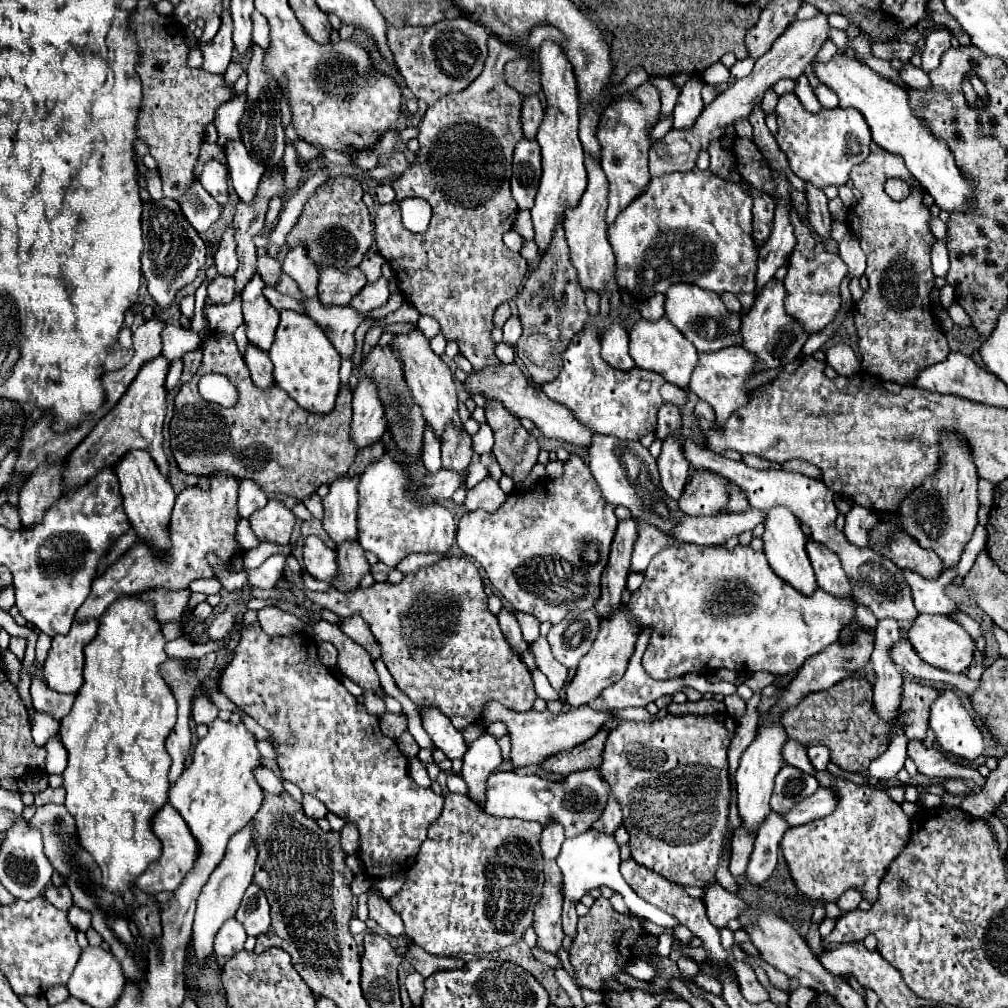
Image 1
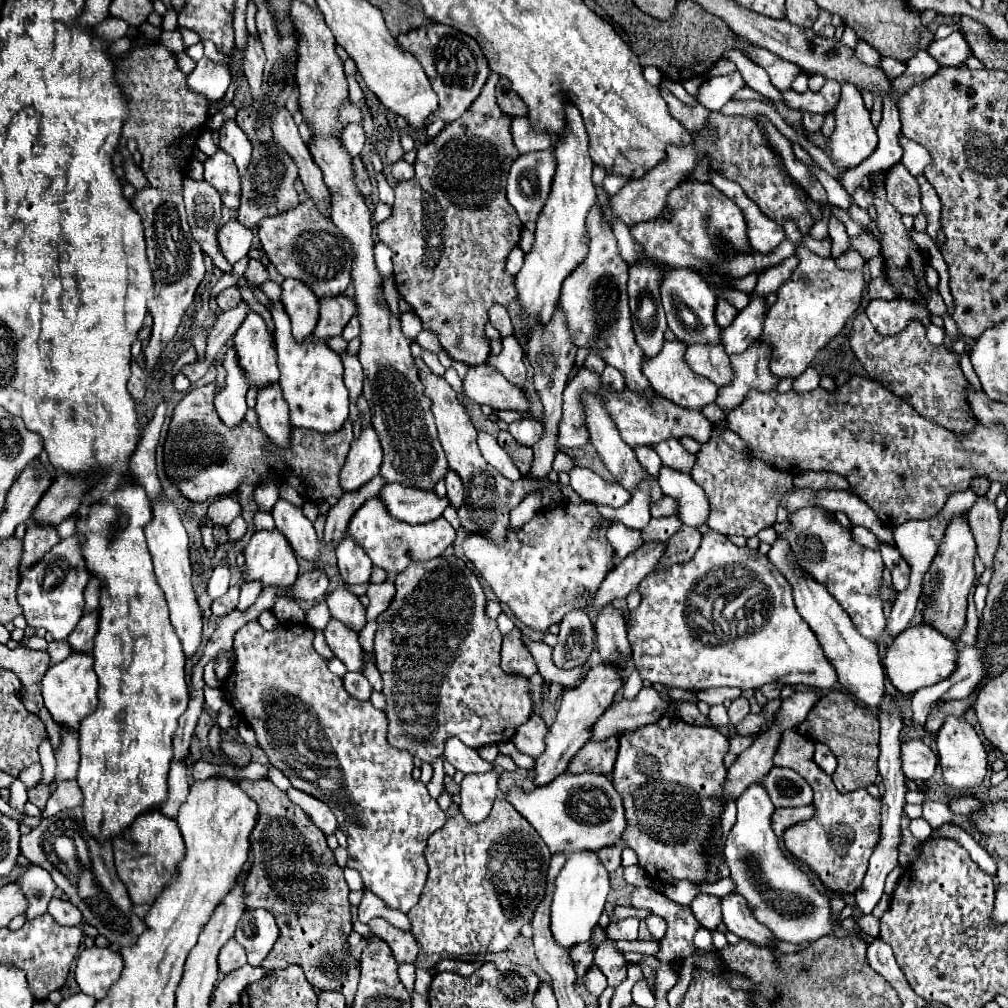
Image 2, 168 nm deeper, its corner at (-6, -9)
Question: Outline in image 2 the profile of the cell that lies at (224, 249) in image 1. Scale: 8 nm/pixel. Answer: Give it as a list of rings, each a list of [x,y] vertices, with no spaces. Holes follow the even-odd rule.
[[[231,218],[227,224],[223,224],[219,228],[217,238],[219,238],[221,252],[225,254],[229,264],[235,264],[237,260],[247,256],[247,252],[251,248],[253,232],[249,228],[245,228],[245,226],[241,226],[235,218]]]

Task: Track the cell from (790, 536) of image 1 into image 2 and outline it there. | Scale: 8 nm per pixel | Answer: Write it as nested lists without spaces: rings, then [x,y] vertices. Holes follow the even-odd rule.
[[[777,538],[775,544],[771,546],[767,558],[781,570],[781,574],[793,586],[797,612],[803,616],[803,620],[811,626],[811,630],[819,638],[819,644],[823,646],[825,658],[833,664],[833,668],[837,672],[839,684],[847,692],[851,692],[859,702],[863,702],[865,706],[869,706],[869,708],[881,706],[881,702],[885,698],[885,672],[883,672],[883,666],[879,662],[877,644],[859,634],[859,630],[853,626],[849,614],[845,614],[845,610],[839,606],[839,602],[821,584],[807,578],[797,566],[791,566],[791,564],[795,564],[795,560],[793,560],[793,554],[791,554],[789,544],[785,540]]]

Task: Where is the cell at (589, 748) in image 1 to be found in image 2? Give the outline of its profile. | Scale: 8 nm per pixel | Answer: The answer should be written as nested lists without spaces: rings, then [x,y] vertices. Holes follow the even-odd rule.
[[[611,736],[603,742],[591,740],[579,754],[573,758],[569,772],[573,774],[583,774],[583,772],[593,772],[593,774],[609,774],[613,772],[613,764],[617,758],[617,746],[619,740],[617,736]]]

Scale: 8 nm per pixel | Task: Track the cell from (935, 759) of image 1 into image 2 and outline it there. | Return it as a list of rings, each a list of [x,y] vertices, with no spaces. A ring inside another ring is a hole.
[[[903,740],[901,742],[901,760],[903,774],[911,780],[929,780],[937,768],[935,752],[921,740]]]

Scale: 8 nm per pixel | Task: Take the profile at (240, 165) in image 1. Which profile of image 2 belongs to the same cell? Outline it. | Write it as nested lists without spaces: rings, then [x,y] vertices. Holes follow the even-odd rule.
[[[225,120],[219,128],[219,148],[225,150],[229,156],[233,156],[239,174],[243,176],[249,160],[251,160],[251,142],[243,134],[243,130],[235,124],[235,120]]]

